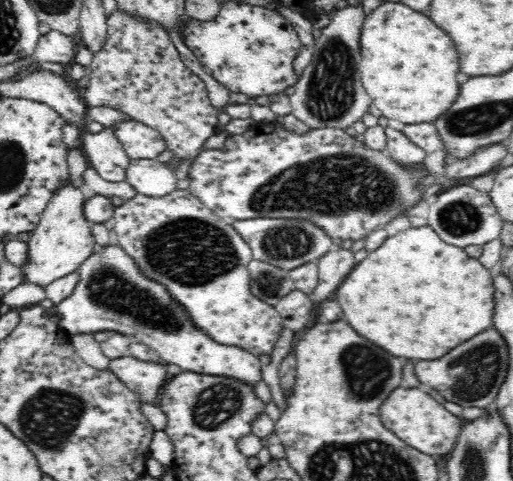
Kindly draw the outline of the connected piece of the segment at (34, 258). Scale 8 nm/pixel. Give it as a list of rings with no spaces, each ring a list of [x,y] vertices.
[[[65,181],[54,191],[49,204],[41,215],[39,224],[29,234],[27,262],[21,268],[23,280],[45,288],[58,278],[78,270],[79,266],[93,254],[95,238],[91,233],[94,226],[83,213],[86,194],[79,187]]]

